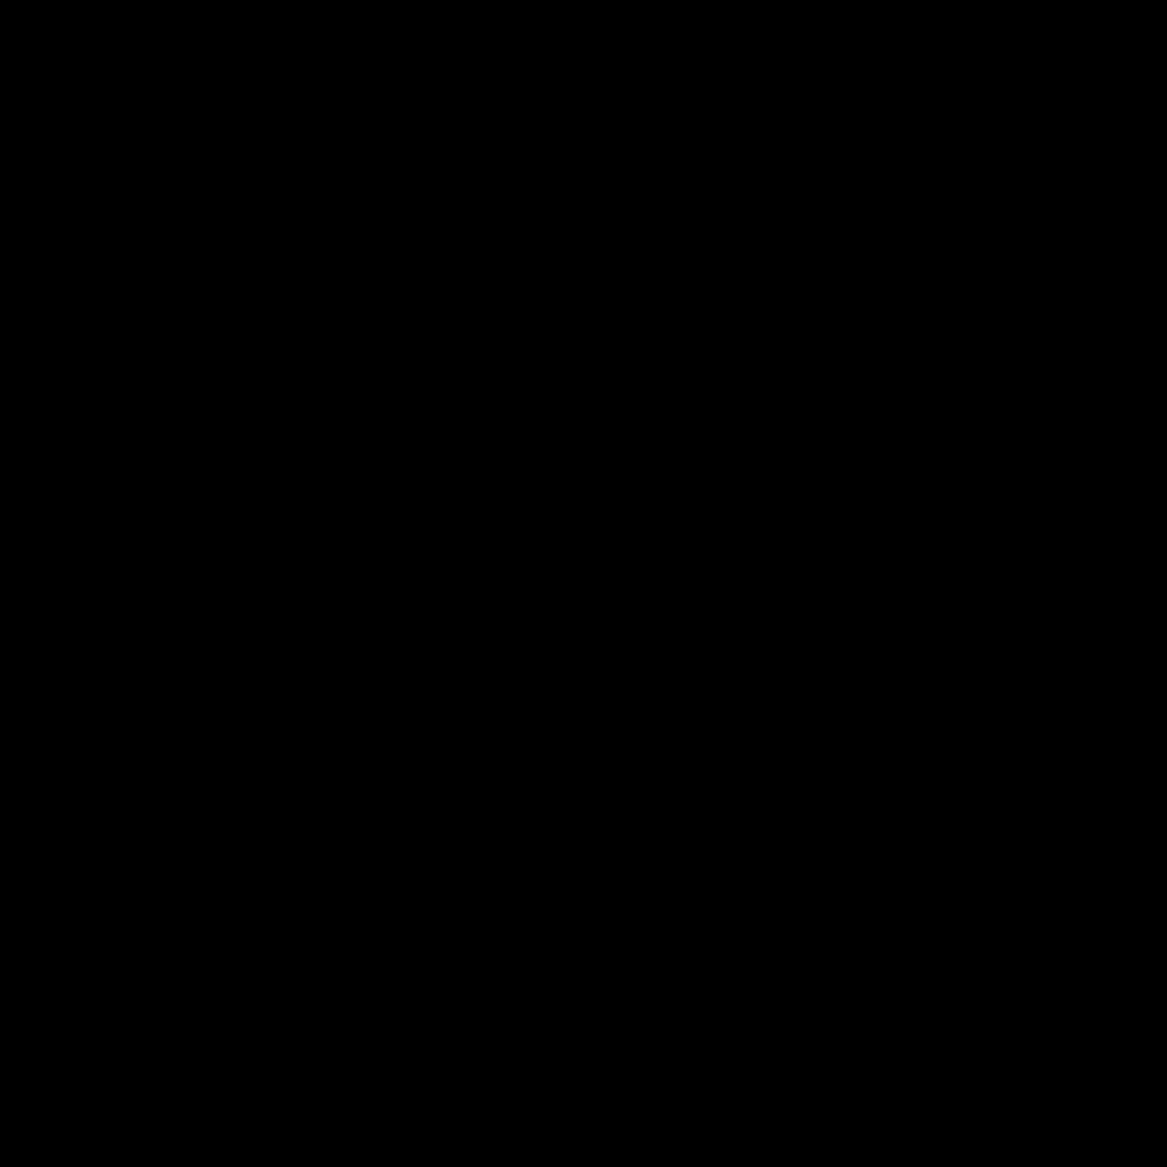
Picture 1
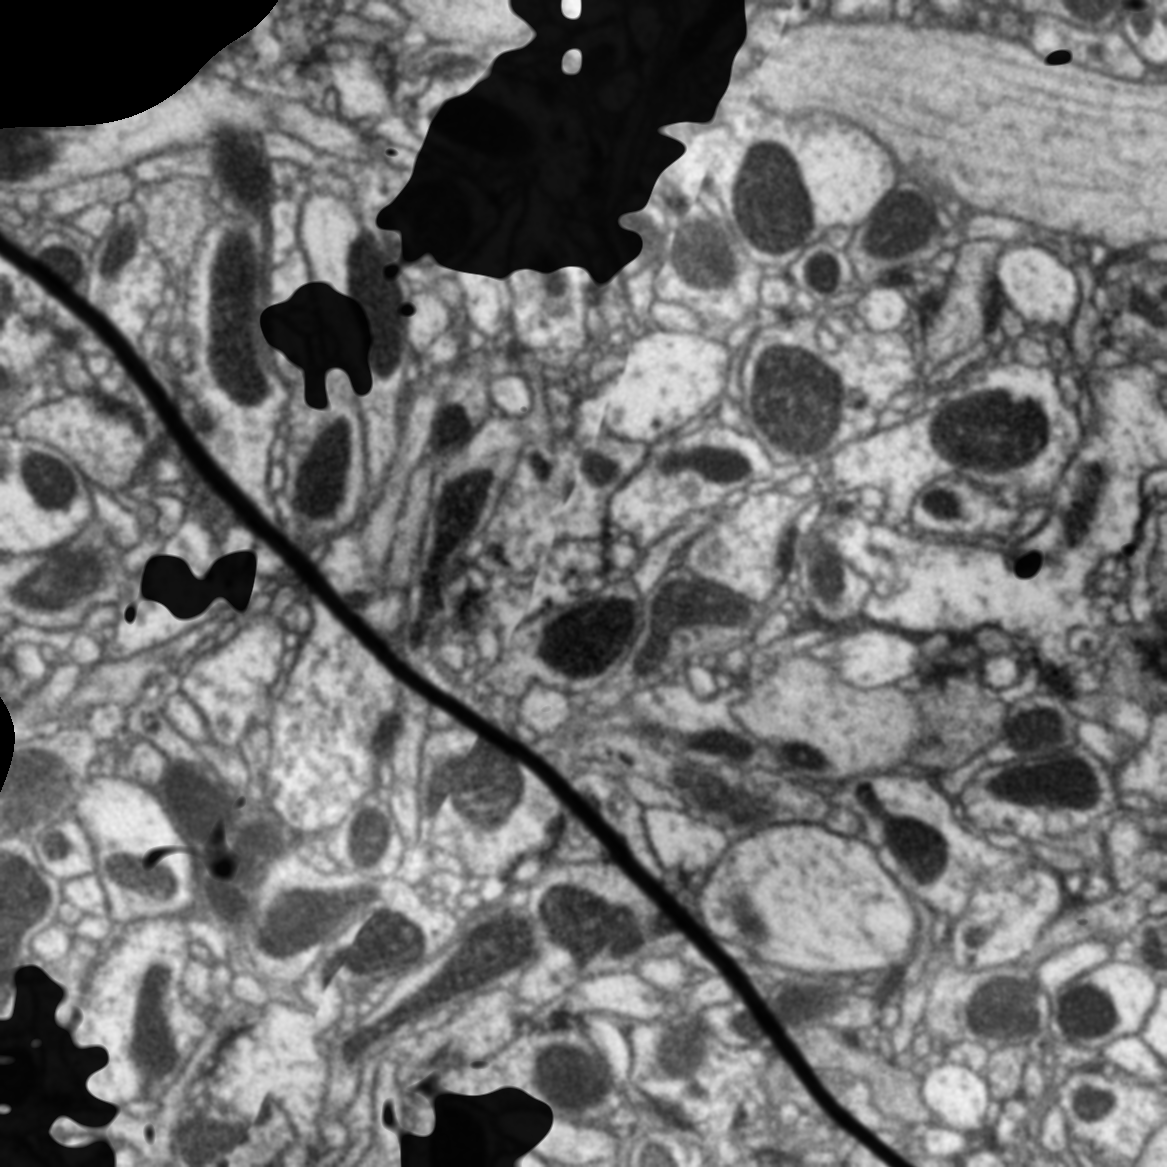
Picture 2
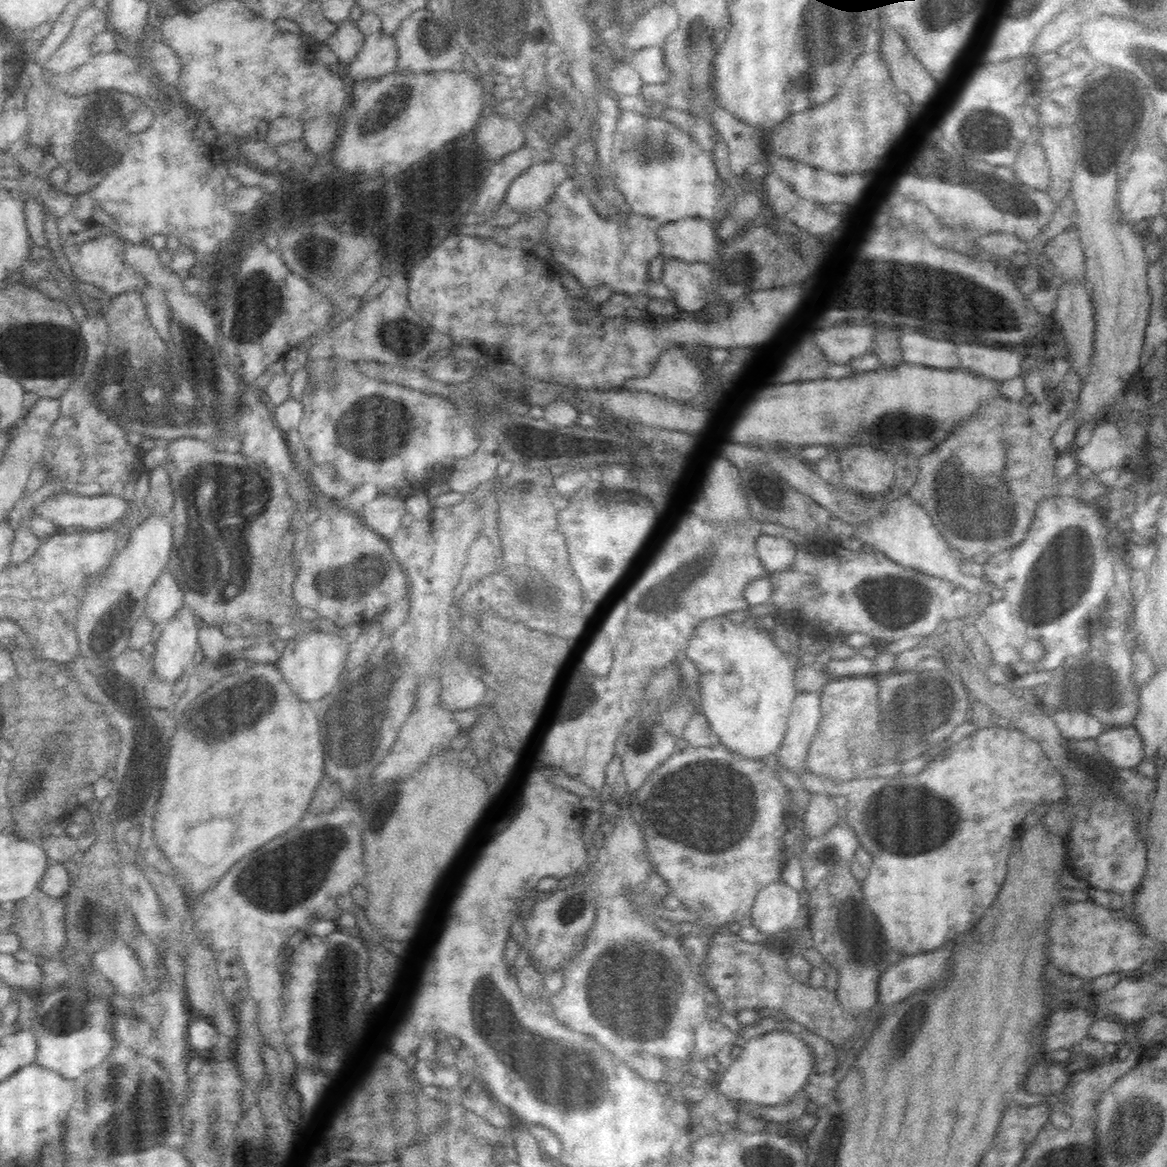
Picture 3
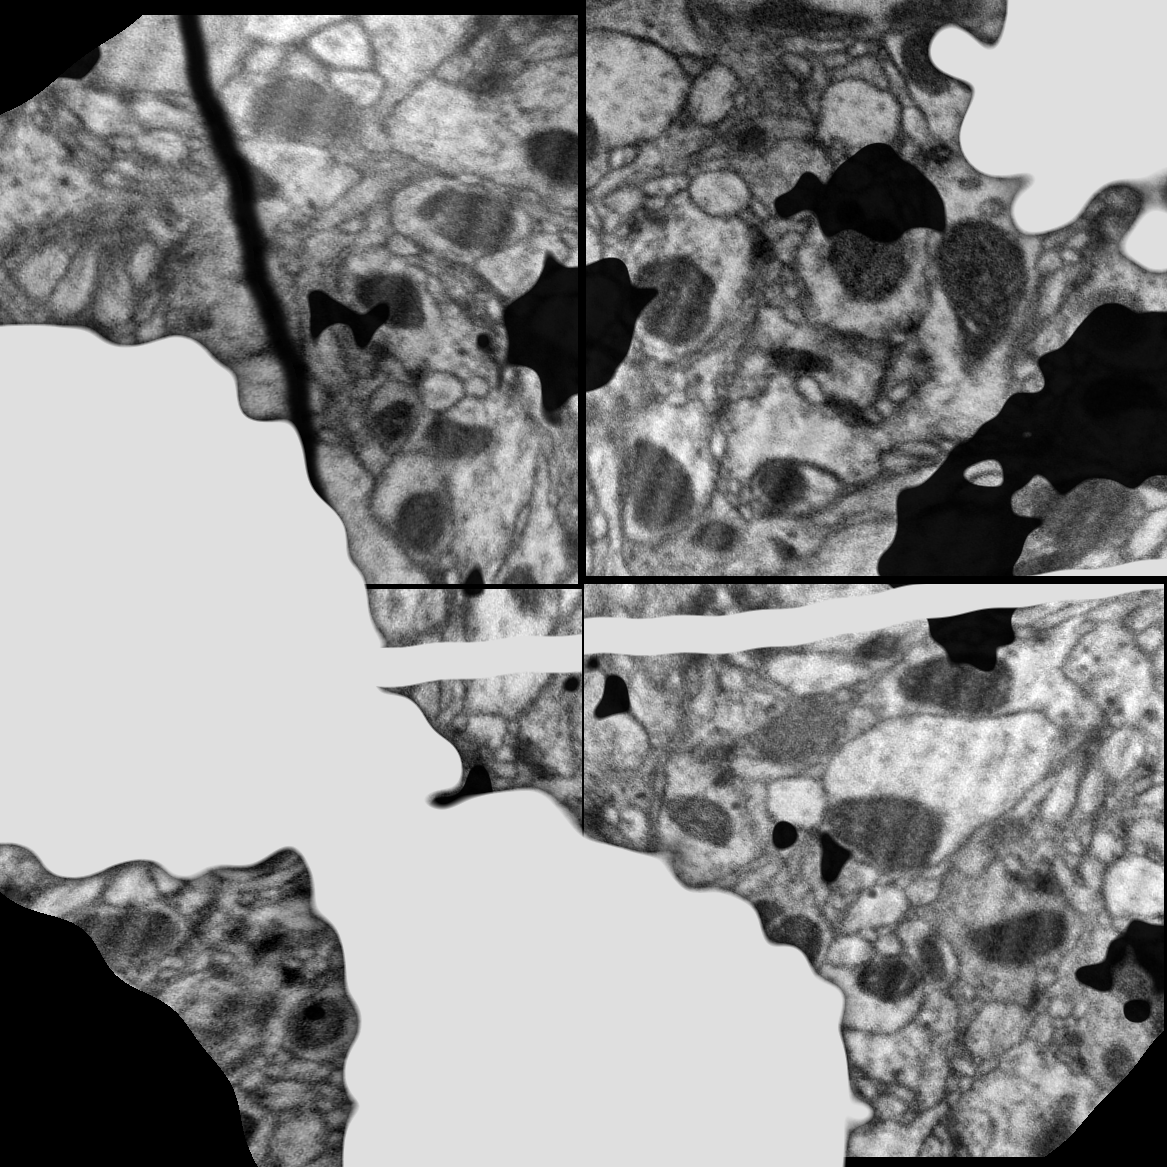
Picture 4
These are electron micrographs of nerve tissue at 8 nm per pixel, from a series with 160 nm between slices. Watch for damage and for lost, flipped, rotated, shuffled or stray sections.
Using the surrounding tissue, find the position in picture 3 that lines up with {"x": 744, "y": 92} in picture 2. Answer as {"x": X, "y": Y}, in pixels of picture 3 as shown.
{"x": 1051, "y": 833}

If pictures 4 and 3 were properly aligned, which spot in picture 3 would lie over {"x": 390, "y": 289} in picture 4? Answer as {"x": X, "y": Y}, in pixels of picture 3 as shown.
{"x": 891, "y": 601}

